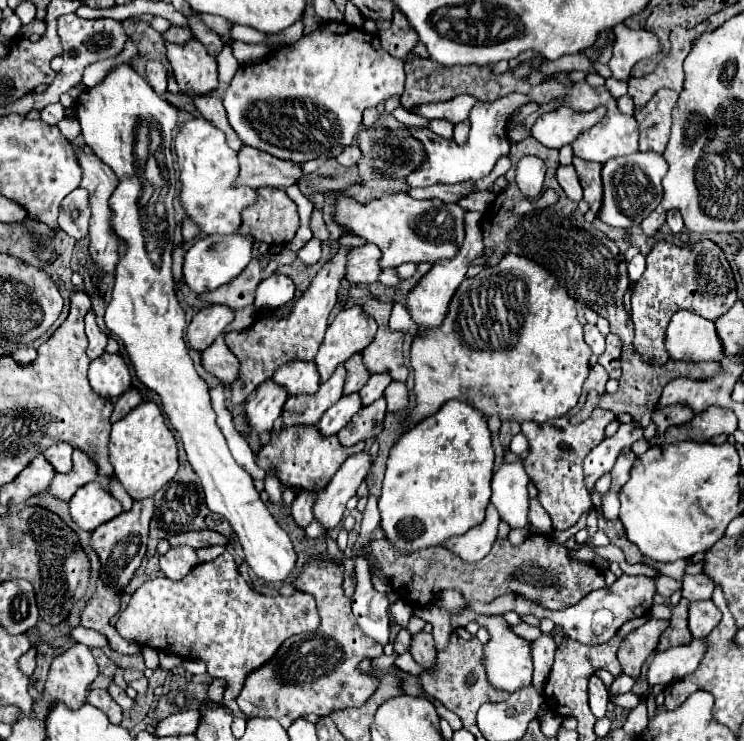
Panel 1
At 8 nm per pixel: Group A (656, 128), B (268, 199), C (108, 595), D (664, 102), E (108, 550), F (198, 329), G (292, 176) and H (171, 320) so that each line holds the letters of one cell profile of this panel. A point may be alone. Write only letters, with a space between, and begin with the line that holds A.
A D
B
C E
F
G
H

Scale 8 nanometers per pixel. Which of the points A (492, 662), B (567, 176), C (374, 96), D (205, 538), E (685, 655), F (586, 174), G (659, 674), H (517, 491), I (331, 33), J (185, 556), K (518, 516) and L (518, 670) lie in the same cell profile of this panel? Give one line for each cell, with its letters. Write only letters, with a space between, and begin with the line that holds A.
A L
B
C I
D
E G
F
H K
J

